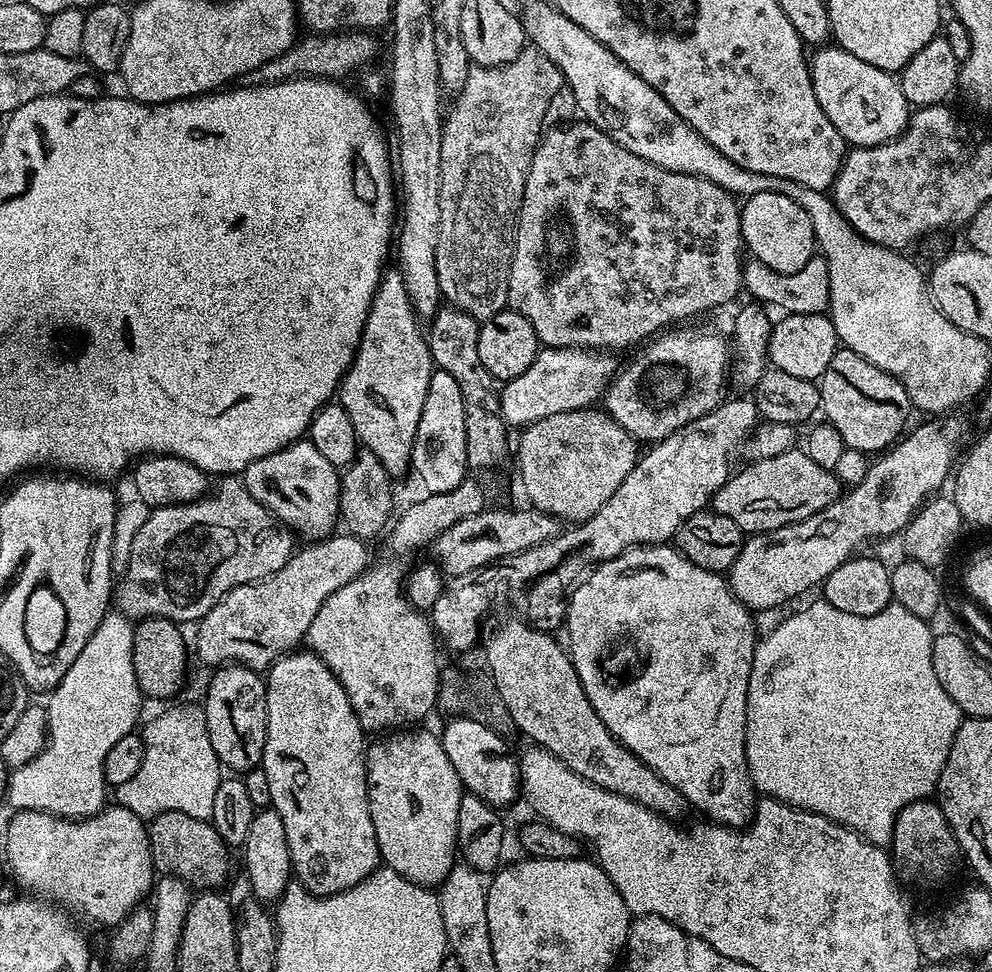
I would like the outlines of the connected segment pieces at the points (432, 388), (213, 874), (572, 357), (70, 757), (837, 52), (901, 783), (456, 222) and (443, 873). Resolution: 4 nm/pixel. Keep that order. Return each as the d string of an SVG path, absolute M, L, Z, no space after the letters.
M433 371L430 386L426 390L426 406L422 406L422 418L418 418L418 434L414 434L411 471L425 484L428 492L454 490L469 475L466 454L466 410L462 410L462 390L450 374Z
M162 812L150 820L147 829L152 867L160 876L177 876L192 890L216 890L221 887L220 883L223 885L229 879L229 845L208 820L182 813Z
M541 347L537 352L534 362L522 374L518 374L512 380L507 381L499 389L500 413L504 415L505 425L520 424L527 426L546 418L550 414L559 412L575 412L578 408L587 408L595 405L608 391L613 376L618 371L618 363L612 354L601 354L596 350L587 348L549 348Z
M119 610L109 611L104 621L94 630L94 634L82 646L82 654L74 658L74 666L66 670L62 682L51 689L47 697L48 740L42 751L26 766L11 769L8 777L6 799L16 810L25 812L49 812L51 816L83 818L93 816L105 807L104 762L110 746L124 736L133 735L136 719L140 716L142 693L136 685L136 675L132 665L133 621Z
M824 46L810 60L812 84L824 113L849 145L865 148L901 136L910 119L910 101L904 85L893 73L858 58L841 46Z
M826 602L821 603L820 620L784 620L768 637L761 639L756 645L755 662L752 664L752 673L750 674L750 686L748 687L748 713L746 714L746 758L748 759L748 769L750 770L750 778L755 786L757 793L763 794L765 797L780 800L784 804L793 804L795 808L804 808L807 812L817 812L823 816L829 816L834 822L845 824L846 827L852 828L860 835L865 836L871 844L879 844L888 846L892 843L892 831L895 826L901 810L916 803L919 800L927 800L933 793L937 791L940 775L946 766L946 758L950 758L950 750L954 738L958 734L962 723L962 713L954 698L947 693L938 674L935 672L935 664L932 661L932 644L934 632L928 629L929 621L922 617L916 617L910 610L904 609L900 603L893 602L884 608L878 614L873 616L859 616L858 614L846 614L842 610L838 610L834 606L830 606Z
M525 50L518 58L497 68L472 66L468 69L468 77L462 90L455 97L456 105L452 113L447 113L442 127L442 190L440 191L440 229L438 230L438 250L436 251L436 269L438 270L438 286L440 295L453 308L460 308L478 321L489 320L494 314L505 311L508 302L508 275L512 269L512 256L516 253L516 223L520 221L520 203L524 197L526 178L530 170L530 162L534 158L536 148L540 145L542 133L545 131L544 119L548 116L548 107L552 99L565 87L564 76L541 52Z
M420 730L393 731L380 738L385 740L367 749L368 809L374 822L381 861L414 884L439 886L448 877L448 871L458 856L456 831L462 785L454 766L450 766L450 758L446 758L446 750L440 744L439 735L435 731L416 731Z

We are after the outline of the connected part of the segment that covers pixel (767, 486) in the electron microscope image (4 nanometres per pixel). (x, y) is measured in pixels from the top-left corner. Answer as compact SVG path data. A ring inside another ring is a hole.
M791 450L773 456L761 455L737 476L736 473L729 475L715 494L714 508L733 520L744 533L759 534L810 518L839 500L841 495L841 481L831 467L820 465L804 450Z

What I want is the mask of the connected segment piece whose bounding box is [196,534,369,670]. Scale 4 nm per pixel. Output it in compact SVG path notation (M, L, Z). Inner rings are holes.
M333 534L323 540L305 544L308 545L301 552L300 549L293 551L292 557L286 562L286 566L282 566L282 570L261 580L232 588L198 621L197 628L200 629L196 632L196 652L202 663L223 666L235 662L246 668L267 669L289 650L295 649L299 640L301 643L322 602L326 602L326 598L334 594L334 590L346 586L346 582L360 575L369 563L369 545L356 536Z

